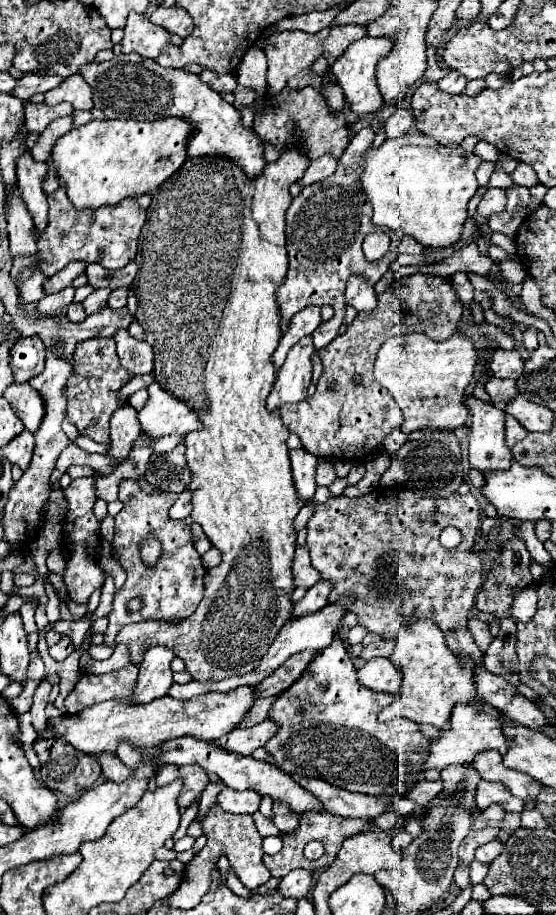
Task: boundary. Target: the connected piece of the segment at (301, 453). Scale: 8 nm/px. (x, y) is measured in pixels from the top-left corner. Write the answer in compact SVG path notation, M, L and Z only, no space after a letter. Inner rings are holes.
M296 449L290 451L290 461L292 461L292 475L294 475L294 487L296 487L296 495L302 501L308 501L314 497L316 491L316 465L318 465L318 457L308 453L306 449Z

